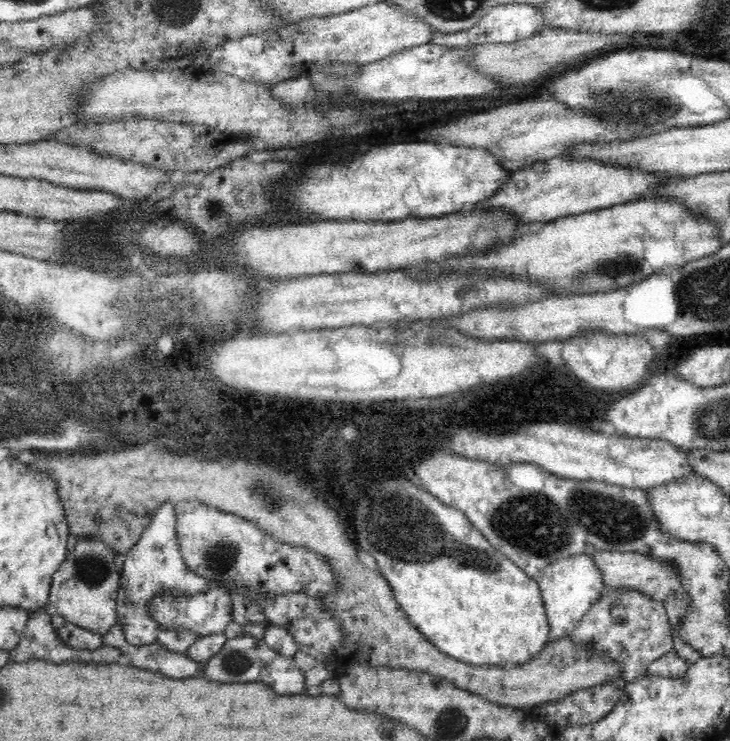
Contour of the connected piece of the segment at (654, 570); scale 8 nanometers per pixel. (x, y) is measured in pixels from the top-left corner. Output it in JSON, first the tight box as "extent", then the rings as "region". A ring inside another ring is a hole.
{"extent":[592,550,701,664],"region":[[[600,550],[592,554],[592,559],[596,567],[602,573],[604,584],[608,588],[630,588],[643,592],[653,599],[663,601],[663,606],[670,617],[670,626],[674,637],[673,650],[677,652],[680,658],[683,658],[688,664],[694,664],[700,660],[701,654],[688,642],[684,642],[678,636],[678,627],[683,618],[690,614],[690,597],[682,588],[678,571],[672,567],[669,562],[658,561],[656,558],[638,553],[638,552],[619,552],[618,550]]]}

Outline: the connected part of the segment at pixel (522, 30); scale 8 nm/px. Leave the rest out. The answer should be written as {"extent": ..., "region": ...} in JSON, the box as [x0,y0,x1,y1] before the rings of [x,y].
{"extent":[431,4,545,48],"region":[[[509,4],[498,5],[490,9],[482,20],[479,20],[468,30],[456,31],[453,33],[436,32],[431,38],[432,44],[445,46],[446,48],[466,48],[471,45],[486,43],[511,43],[524,40],[545,27],[539,5],[534,4]]]}

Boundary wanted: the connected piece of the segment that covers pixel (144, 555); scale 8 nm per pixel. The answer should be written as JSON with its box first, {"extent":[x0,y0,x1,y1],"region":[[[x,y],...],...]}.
{"extent":[117,501,211,654],"region":[[[166,501],[152,517],[141,534],[140,541],[124,556],[120,567],[120,586],[117,594],[117,622],[122,623],[124,637],[131,645],[162,645],[172,653],[184,654],[200,637],[188,629],[162,628],[150,617],[152,598],[166,593],[171,596],[194,596],[211,587],[209,580],[188,570],[180,555],[176,534],[176,511],[172,501]]]}

